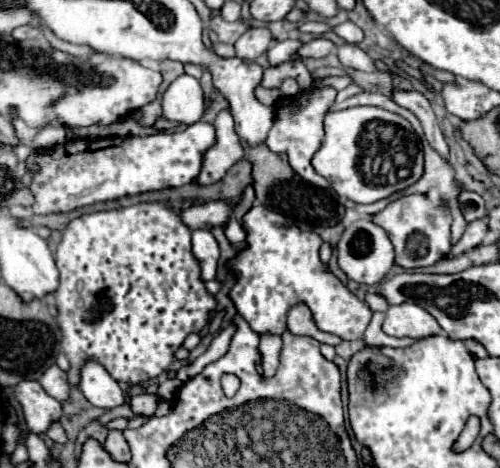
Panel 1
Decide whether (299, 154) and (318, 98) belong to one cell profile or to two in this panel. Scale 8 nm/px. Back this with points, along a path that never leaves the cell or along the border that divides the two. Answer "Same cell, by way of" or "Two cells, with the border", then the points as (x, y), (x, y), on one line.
Same cell, by way of (302, 120)

